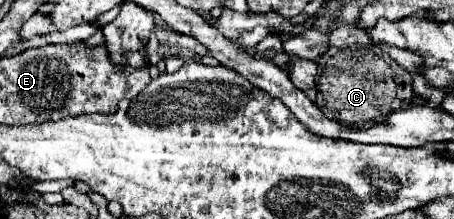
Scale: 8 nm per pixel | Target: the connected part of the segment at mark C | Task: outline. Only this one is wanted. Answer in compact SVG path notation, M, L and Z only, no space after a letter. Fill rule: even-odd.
M348 46L328 50L318 60L318 98L316 104L326 118L348 128L372 128L384 122L392 110L408 110L414 102L412 76L378 46Z

